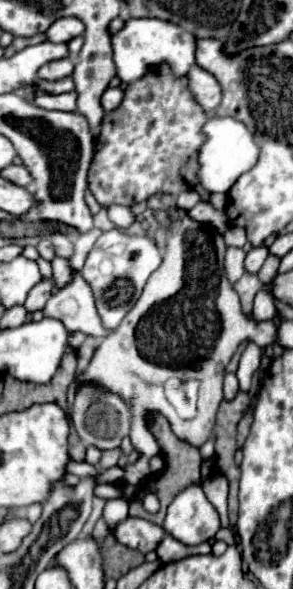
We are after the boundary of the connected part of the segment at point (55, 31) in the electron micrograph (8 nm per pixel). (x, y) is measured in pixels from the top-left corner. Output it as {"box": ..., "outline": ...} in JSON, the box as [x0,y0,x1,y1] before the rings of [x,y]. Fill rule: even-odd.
{"box":[46,17,84,43],"outline":[[[62,17],[60,21],[54,21],[46,33],[52,43],[68,43],[78,35],[84,35],[84,23],[76,17]]]}

